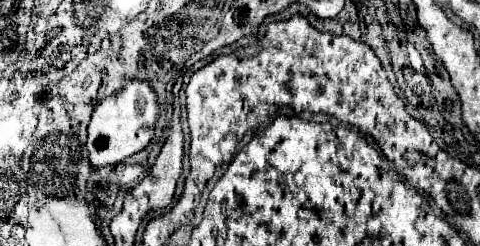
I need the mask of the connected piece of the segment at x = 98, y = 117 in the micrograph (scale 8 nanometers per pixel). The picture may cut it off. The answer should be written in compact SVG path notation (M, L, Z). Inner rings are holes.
M137 79L129 81L121 91L103 99L95 107L89 123L87 149L89 149L89 161L93 163L93 167L119 163L131 157L133 153L141 151L143 147L147 147L149 141L153 139L159 113L161 113L159 99L155 91L145 81L137 81Z

